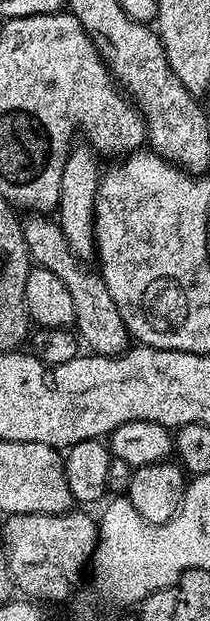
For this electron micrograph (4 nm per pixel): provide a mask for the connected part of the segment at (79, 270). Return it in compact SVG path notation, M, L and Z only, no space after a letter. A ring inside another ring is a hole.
M29 213L21 219L21 228L23 229L23 237L27 241L30 260L38 267L51 269L51 273L55 273L55 277L59 277L59 281L63 281L63 285L67 285L67 293L71 293L75 305L73 322L80 342L84 346L86 343L89 346L86 348L94 355L119 355L126 350L130 346L131 336L125 329L123 317L119 317L119 309L115 305L115 301L111 301L111 293L107 293L107 285L101 280L100 274L94 268L93 271L89 268L90 264L86 260L71 253L71 245L67 245L67 237L63 235L60 222L45 213Z

